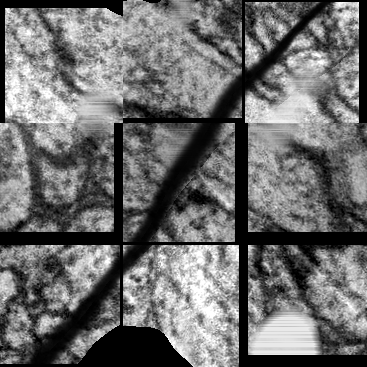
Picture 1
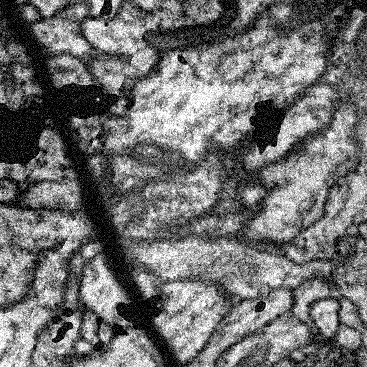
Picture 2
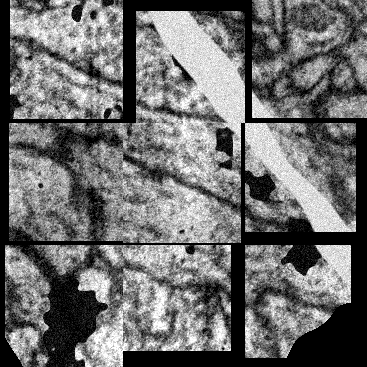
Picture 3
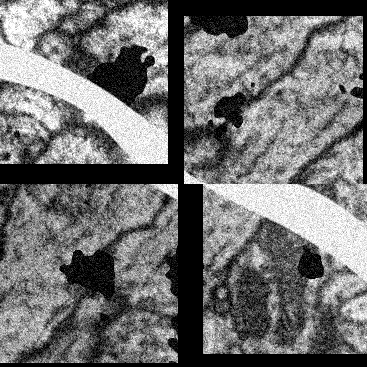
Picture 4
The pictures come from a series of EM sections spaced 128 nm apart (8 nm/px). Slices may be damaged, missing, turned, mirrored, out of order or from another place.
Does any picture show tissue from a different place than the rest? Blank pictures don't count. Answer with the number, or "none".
none

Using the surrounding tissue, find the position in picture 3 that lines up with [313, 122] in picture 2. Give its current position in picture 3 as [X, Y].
[74, 92]

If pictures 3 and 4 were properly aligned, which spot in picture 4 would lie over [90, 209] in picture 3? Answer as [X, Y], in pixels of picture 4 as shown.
[204, 98]

